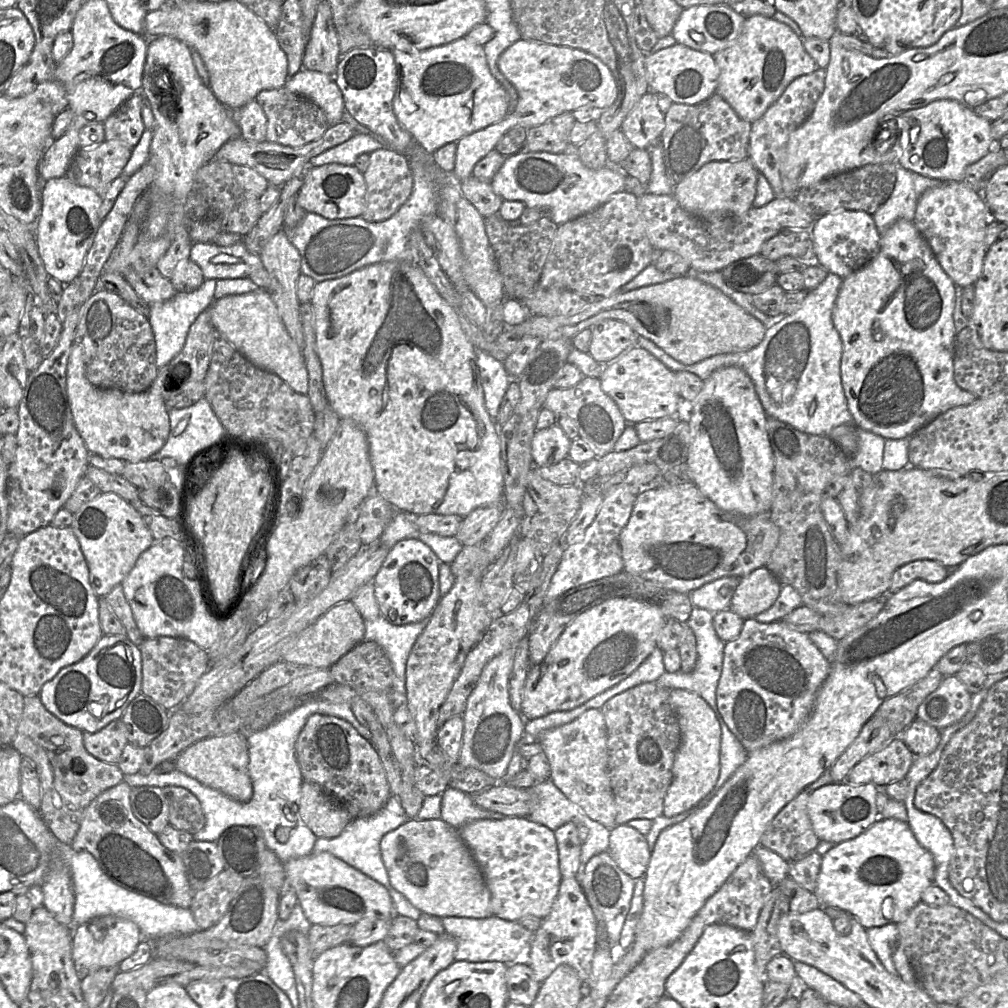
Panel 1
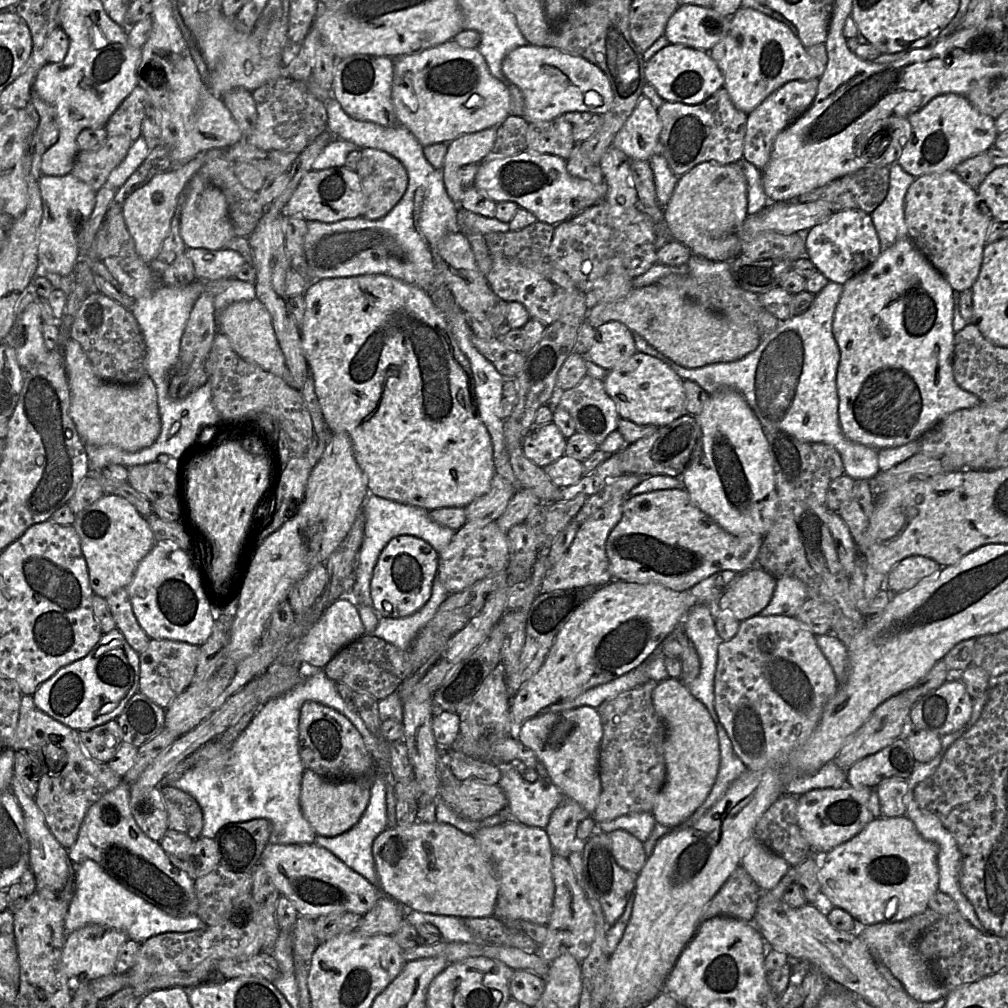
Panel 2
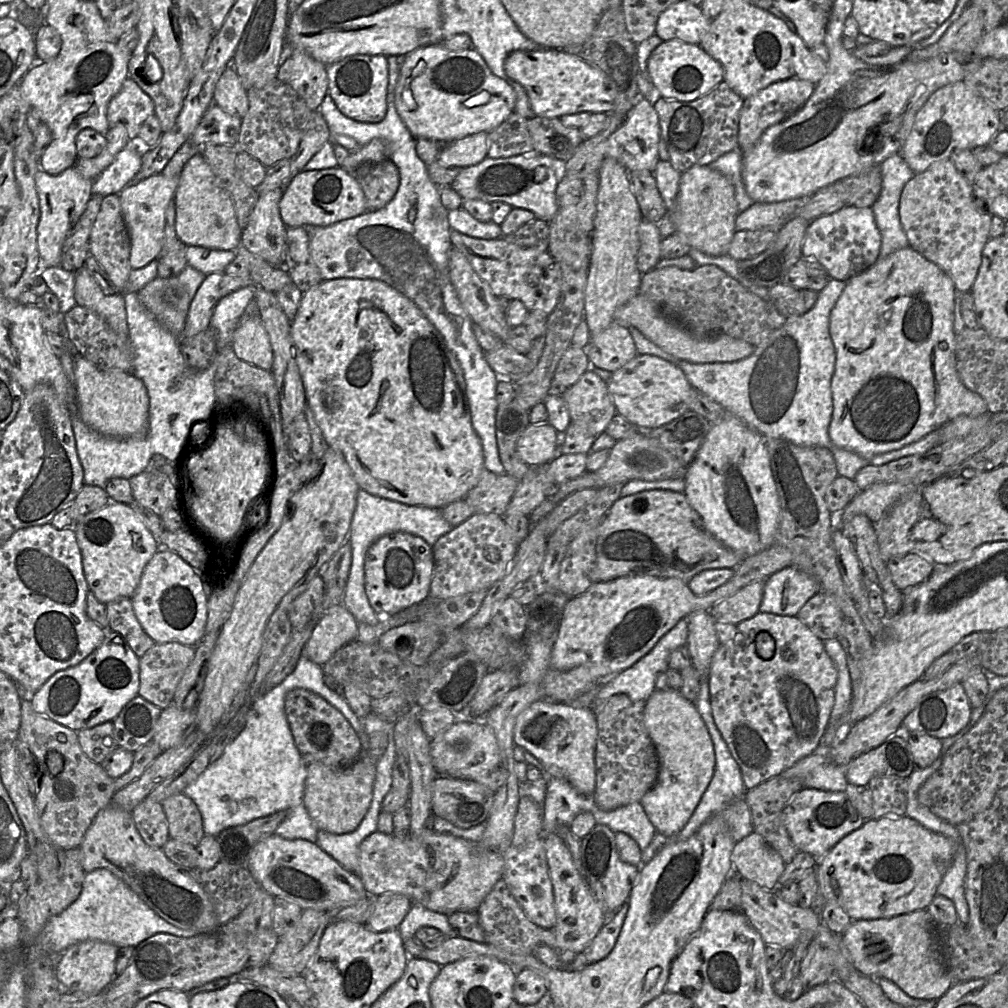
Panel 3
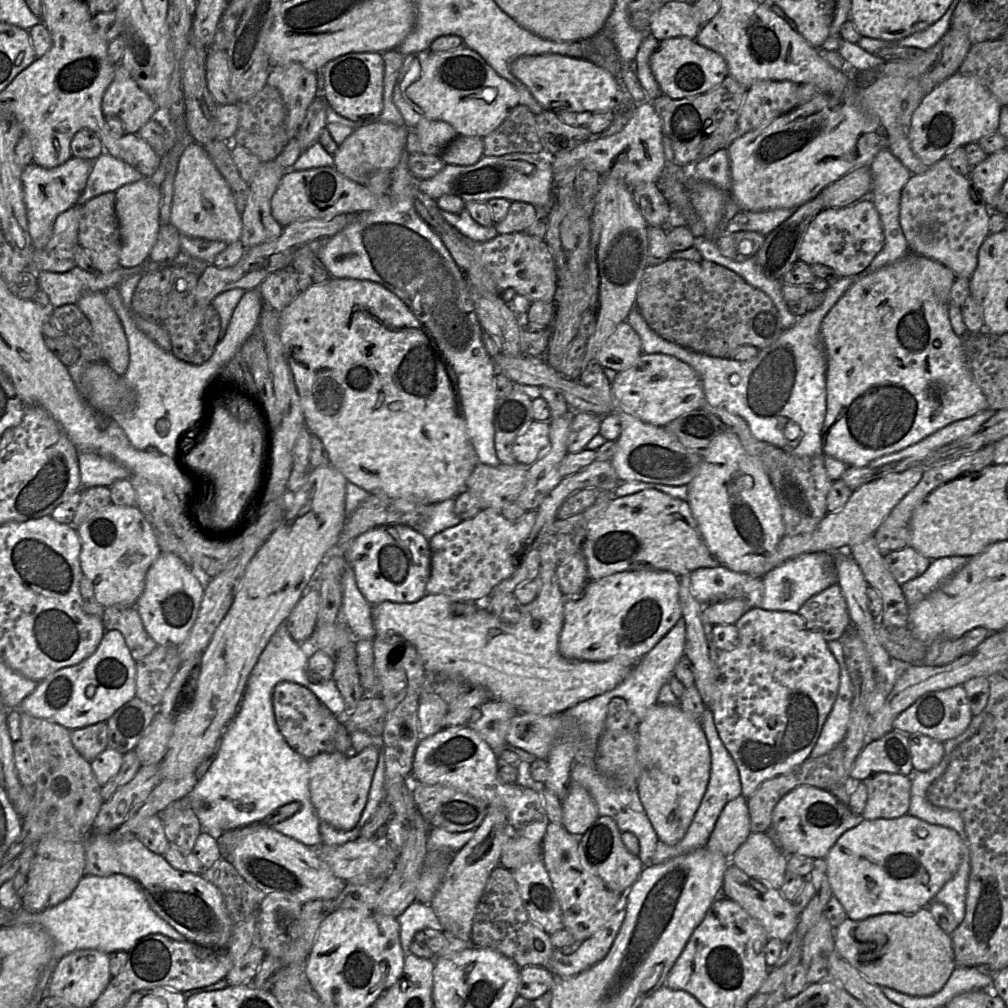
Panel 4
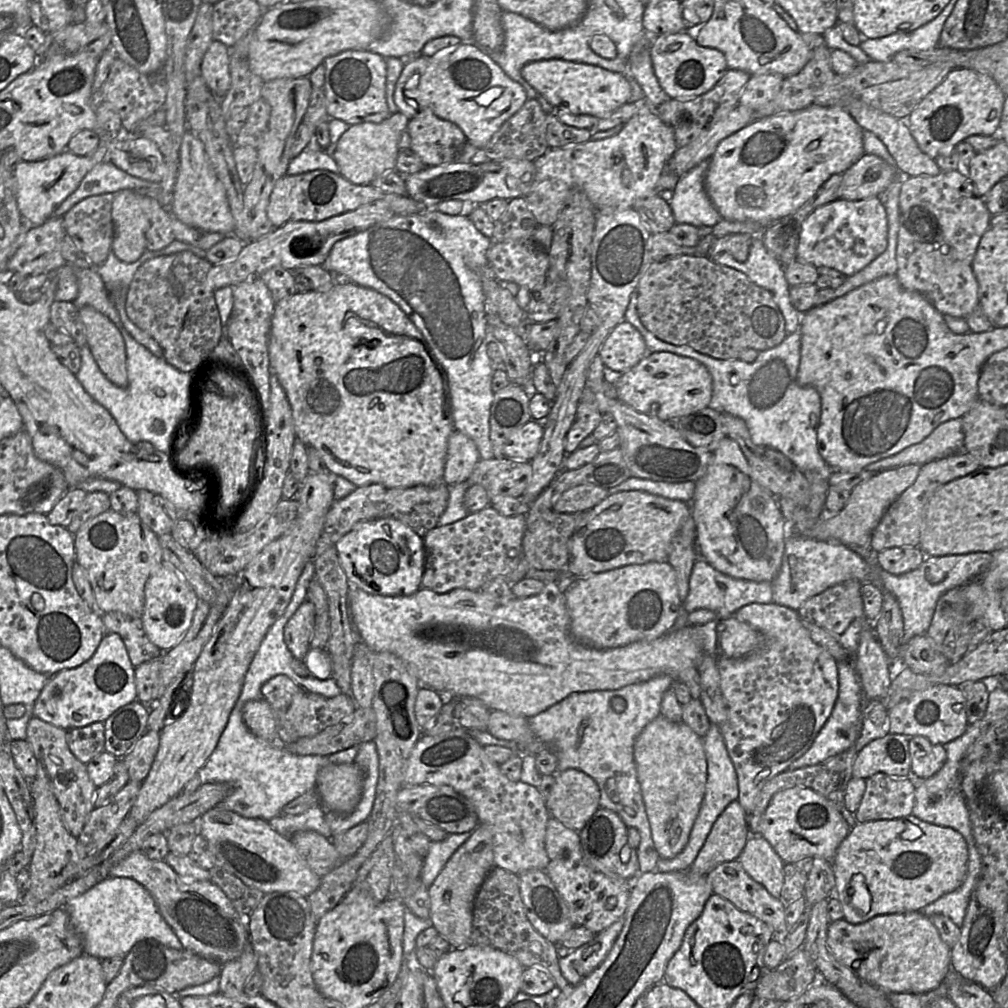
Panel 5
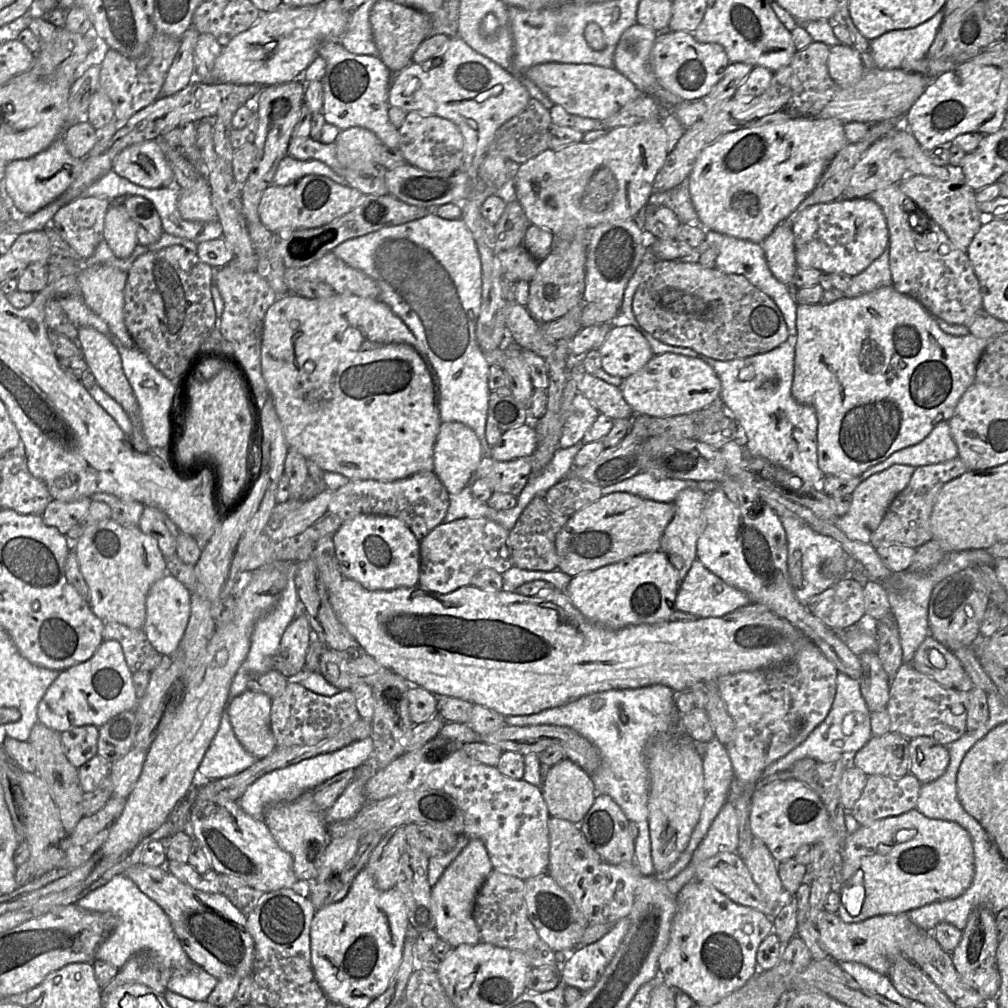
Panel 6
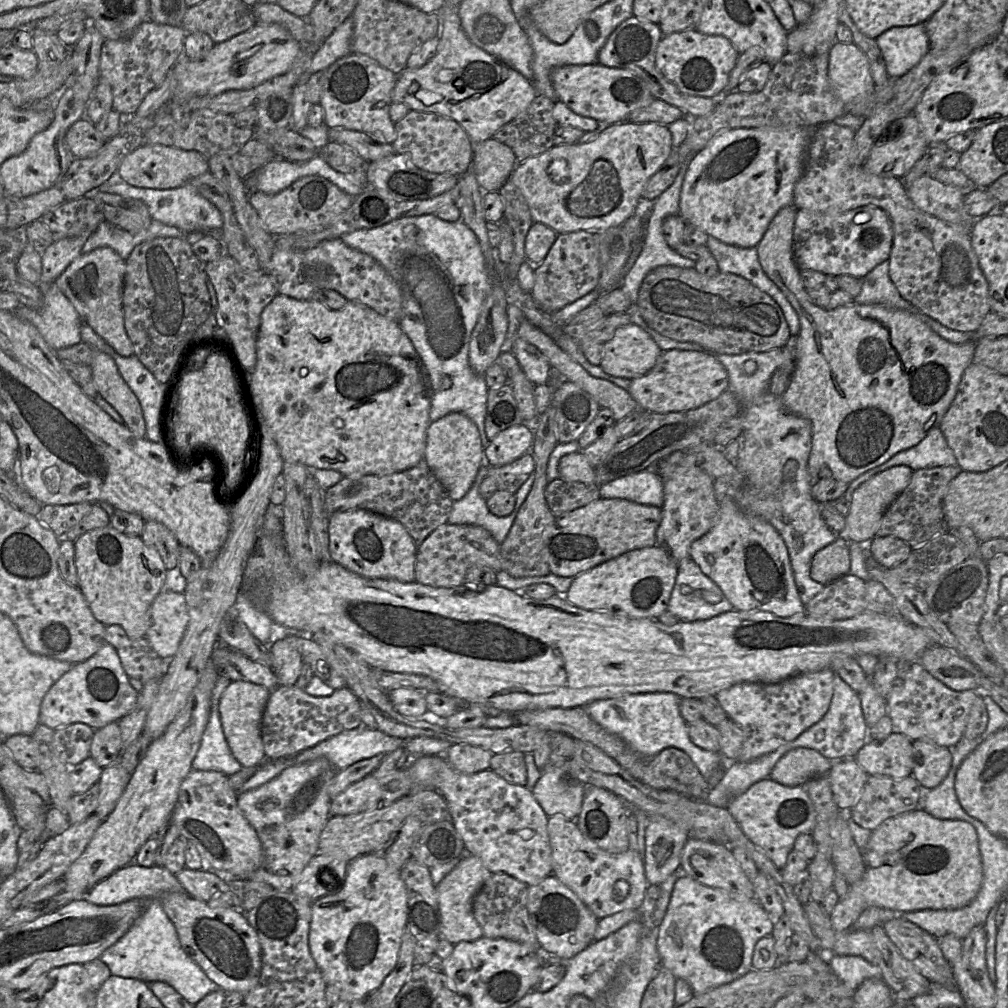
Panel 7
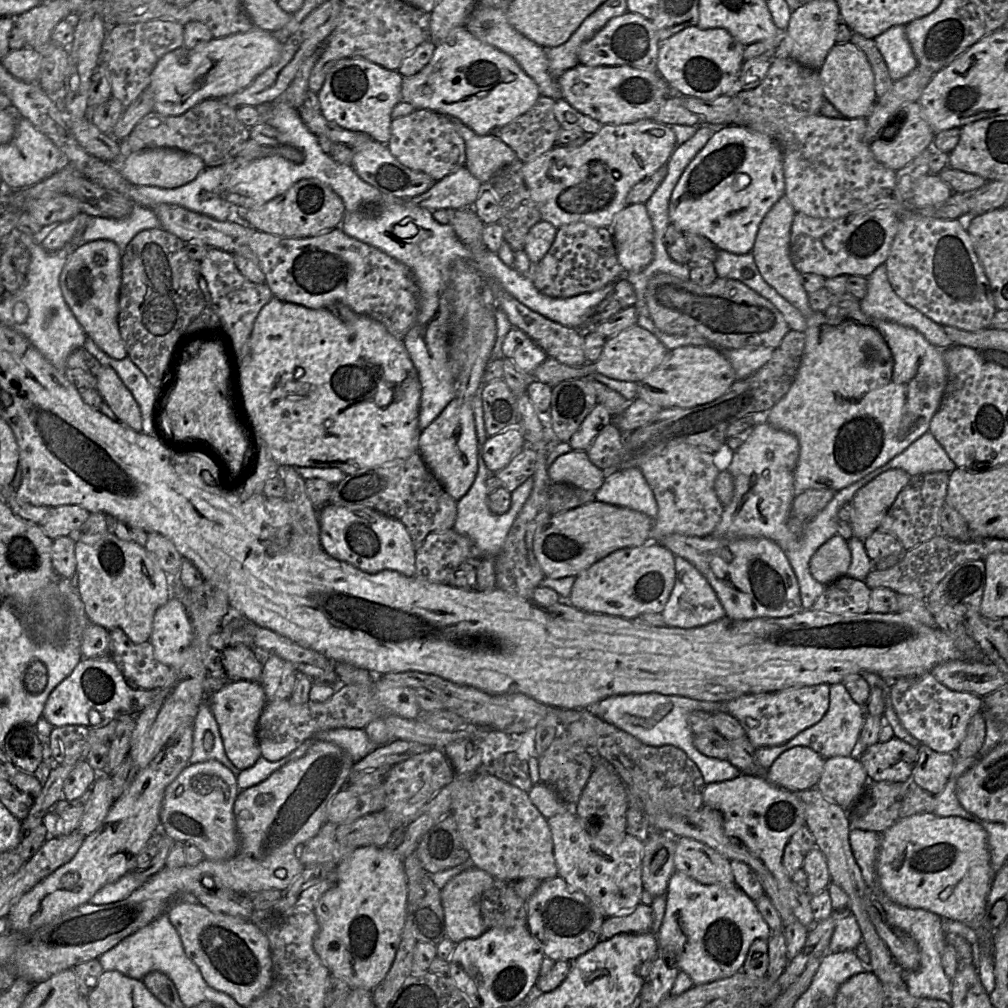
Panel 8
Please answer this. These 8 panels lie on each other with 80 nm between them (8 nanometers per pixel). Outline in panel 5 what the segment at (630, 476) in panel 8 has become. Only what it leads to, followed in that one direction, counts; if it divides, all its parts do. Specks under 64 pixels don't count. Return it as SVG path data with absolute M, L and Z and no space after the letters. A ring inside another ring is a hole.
M630 477L621 484L607 489L608 496L623 491L644 491L667 499L690 503L695 491L695 481L663 482Z

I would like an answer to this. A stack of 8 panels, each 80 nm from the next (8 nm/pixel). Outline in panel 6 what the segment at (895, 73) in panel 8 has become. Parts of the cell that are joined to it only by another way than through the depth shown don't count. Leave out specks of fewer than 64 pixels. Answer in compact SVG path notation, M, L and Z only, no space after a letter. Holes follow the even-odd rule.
M941 10L914 28L893 30L871 40L870 54L875 67L905 70L926 57L944 18Z

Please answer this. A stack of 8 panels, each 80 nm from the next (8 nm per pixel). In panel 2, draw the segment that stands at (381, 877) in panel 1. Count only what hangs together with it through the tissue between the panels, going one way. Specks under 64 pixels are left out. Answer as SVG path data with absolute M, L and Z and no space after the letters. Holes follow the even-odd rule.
M391 743L389 744L389 757L387 757L386 751L385 759L379 759L379 761L377 761L375 758L373 758L375 762L375 770L372 775L371 798L364 814L358 823L350 830L339 836L325 837L316 835L314 842L314 844L317 846L330 851L349 868L366 878L376 887L378 887L379 879L372 854L372 847L376 837L388 828L386 797L388 789L391 786L394 786L394 777L392 774L390 760L390 745Z

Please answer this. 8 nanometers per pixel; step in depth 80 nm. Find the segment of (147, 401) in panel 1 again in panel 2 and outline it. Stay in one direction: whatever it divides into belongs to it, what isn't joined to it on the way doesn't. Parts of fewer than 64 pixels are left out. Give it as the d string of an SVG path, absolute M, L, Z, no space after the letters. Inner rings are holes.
M73 339L66 343L65 367L70 388L70 416L84 444L116 446L135 452L156 441L161 420L156 387L149 376L130 385L104 381L96 374L81 345Z

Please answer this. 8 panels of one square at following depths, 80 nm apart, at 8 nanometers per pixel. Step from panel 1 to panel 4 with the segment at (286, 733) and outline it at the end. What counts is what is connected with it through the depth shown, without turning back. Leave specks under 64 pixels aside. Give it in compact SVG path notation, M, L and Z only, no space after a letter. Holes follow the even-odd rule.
M285 623L281 624L248 677L237 713L224 730L211 765L187 795L203 831L213 838L218 839L229 830L262 822L285 804L297 801L302 805L300 811L273 828L310 847L322 843L321 820L311 801L310 760L288 745L277 727L272 703L274 687L280 682L293 682L311 691L341 722L348 719L349 708L334 680L324 681L310 672L308 661L301 645L290 637Z

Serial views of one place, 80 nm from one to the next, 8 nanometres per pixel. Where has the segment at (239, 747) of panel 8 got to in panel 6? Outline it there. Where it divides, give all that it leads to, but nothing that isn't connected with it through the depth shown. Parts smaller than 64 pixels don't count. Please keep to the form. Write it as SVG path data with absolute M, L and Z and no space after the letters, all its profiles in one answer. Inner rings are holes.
M247 689L229 700L226 711L236 738L248 753L260 759L273 751L276 741L271 730L271 698L268 695Z

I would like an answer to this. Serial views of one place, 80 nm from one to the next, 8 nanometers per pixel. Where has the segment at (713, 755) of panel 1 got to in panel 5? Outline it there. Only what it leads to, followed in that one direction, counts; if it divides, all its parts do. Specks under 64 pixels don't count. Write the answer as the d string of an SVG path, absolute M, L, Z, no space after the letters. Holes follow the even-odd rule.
M659 715L637 736L634 761L655 849L660 858L674 858L688 842L706 790L707 761L703 738L683 722L672 722Z

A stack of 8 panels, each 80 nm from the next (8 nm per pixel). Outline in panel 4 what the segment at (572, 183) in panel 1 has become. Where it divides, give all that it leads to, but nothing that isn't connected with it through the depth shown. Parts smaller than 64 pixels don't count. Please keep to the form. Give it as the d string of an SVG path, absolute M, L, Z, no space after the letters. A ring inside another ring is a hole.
M511 153L502 156L482 156L472 165L446 165L434 177L418 181L418 191L437 200L444 195L454 195L465 203L487 202L504 198L510 202L529 203L538 209L546 209L554 194L554 175L551 160L543 154Z

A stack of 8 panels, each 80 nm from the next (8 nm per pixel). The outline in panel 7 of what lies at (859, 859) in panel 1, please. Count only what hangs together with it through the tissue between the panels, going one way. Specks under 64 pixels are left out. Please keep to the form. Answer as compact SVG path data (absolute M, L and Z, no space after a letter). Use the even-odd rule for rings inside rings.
M921 808L889 818L871 831L866 846L860 850L864 863L862 877L839 899L830 920L836 931L851 928L861 913L869 907L896 911L958 909L968 905L978 894L983 867L975 828L963 820L938 819Z

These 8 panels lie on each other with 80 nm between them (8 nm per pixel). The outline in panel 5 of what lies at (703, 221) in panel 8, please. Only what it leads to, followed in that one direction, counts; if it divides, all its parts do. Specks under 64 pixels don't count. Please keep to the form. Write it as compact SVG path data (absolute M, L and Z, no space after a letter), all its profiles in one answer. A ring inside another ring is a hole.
M810 106L799 111L780 113L754 121L743 129L723 139L718 144L715 152L710 158L704 185L712 204L717 209L723 220L753 222L766 228L767 226L775 223L776 221L779 221L780 219L794 213L799 208L801 208L809 199L811 199L816 194L818 189L833 174L843 174L863 154L863 128L860 127L860 125L855 121L855 119L851 116L851 114L845 107Z

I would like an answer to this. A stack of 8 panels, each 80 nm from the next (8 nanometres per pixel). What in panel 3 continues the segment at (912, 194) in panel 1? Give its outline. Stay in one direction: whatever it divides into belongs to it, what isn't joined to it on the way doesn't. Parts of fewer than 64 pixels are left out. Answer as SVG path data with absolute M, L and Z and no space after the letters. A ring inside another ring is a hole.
M894 154L880 165L881 192L871 206L877 228L881 234L879 258L909 246L899 215L899 202L905 184L915 174L901 154Z

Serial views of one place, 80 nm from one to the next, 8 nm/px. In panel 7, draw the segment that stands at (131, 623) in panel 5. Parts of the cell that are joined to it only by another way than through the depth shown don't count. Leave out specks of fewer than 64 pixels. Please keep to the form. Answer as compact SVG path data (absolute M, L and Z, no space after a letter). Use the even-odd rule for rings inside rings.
M119 625L106 626L105 630L105 643L116 649L121 665L129 678L136 678L143 684L162 678L169 660L159 657L146 637L131 639Z

